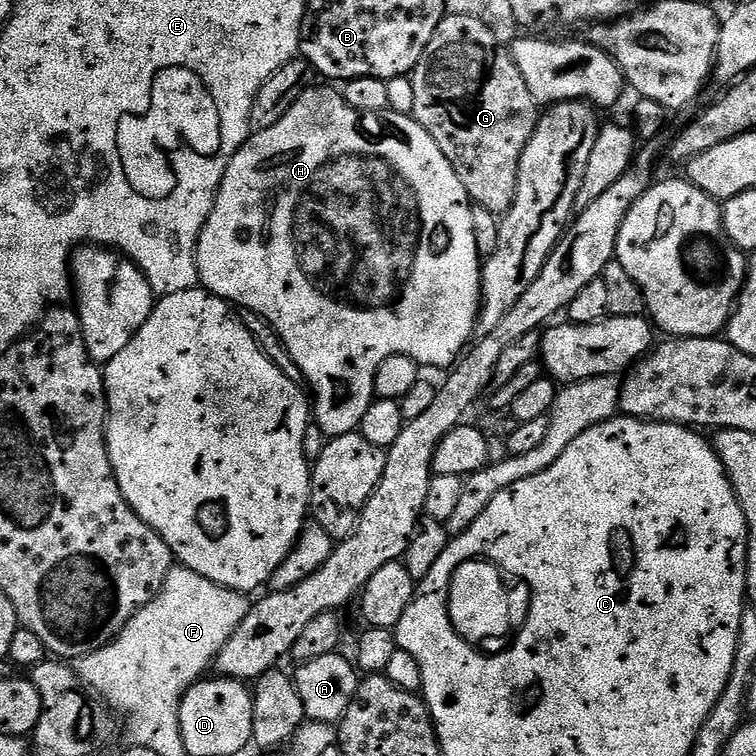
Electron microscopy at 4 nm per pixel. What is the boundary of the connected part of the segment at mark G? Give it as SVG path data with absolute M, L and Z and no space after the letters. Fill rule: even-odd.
M445 15L438 30L434 30L434 38L430 38L430 46L426 46L418 66L410 74L414 86L411 117L428 131L434 142L438 142L438 150L442 150L450 166L454 166L454 174L458 174L467 190L469 201L477 208L503 214L514 202L518 166L522 150L526 150L536 129L538 105L522 74L518 74L511 51L500 45L491 26L484 22L479 16Z

